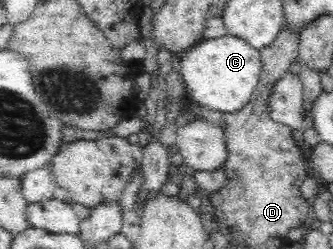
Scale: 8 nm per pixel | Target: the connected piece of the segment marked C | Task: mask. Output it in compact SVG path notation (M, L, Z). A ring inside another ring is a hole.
M227 34L220 38L204 39L179 54L177 66L189 100L222 114L232 114L250 101L260 79L261 57L255 47Z

